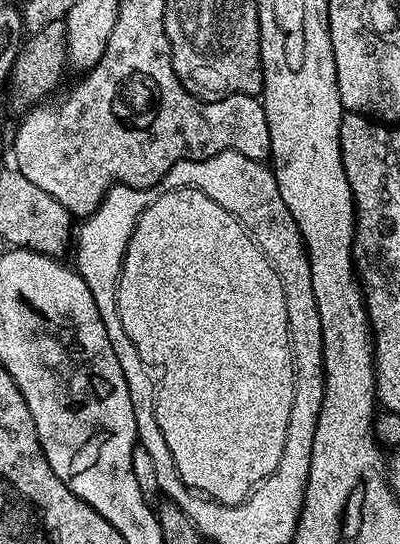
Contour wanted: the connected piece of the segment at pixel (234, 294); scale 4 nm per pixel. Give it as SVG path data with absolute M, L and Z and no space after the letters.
M176 187L162 193L164 195L161 195L161 202L158 204L159 215L151 213L141 217L131 234L115 294L117 313L121 317L121 329L125 329L129 341L133 341L144 363L163 370L163 376L158 376L157 379L155 416L161 429L161 437L165 437L169 444L169 453L173 453L173 465L177 465L181 481L213 502L233 506L247 500L251 491L277 469L278 462L281 461L282 447L285 445L294 393L293 353L289 321L285 313L285 293L281 289L281 281L277 277L275 267L261 253L259 246L251 240L251 236L243 230L241 224L219 212L217 201L205 197L205 193L194 191L191 187Z

